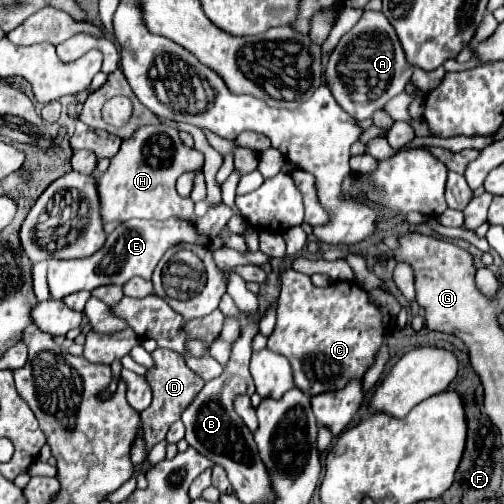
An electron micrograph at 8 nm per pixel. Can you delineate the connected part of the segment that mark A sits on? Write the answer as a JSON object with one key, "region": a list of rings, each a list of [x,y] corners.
{"region":[[[368,10],[360,18],[360,22],[340,38],[334,48],[328,64],[326,64],[326,82],[332,90],[336,102],[358,122],[372,118],[376,110],[380,110],[390,98],[400,94],[410,80],[414,68],[408,64],[404,56],[404,48],[400,48],[400,40],[386,20],[382,12]]]}

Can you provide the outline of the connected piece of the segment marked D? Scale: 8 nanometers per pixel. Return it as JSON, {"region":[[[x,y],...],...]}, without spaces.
{"region":[[[156,348],[150,356],[154,360],[154,366],[148,368],[146,380],[152,386],[154,398],[152,398],[152,404],[140,414],[142,424],[144,424],[144,442],[146,442],[148,448],[152,448],[160,440],[164,440],[168,428],[176,420],[180,420],[180,414],[184,412],[184,408],[188,408],[188,404],[198,396],[200,388],[204,386],[204,380],[196,378],[196,374],[184,364],[184,360],[176,352],[164,350],[164,348]]]}

